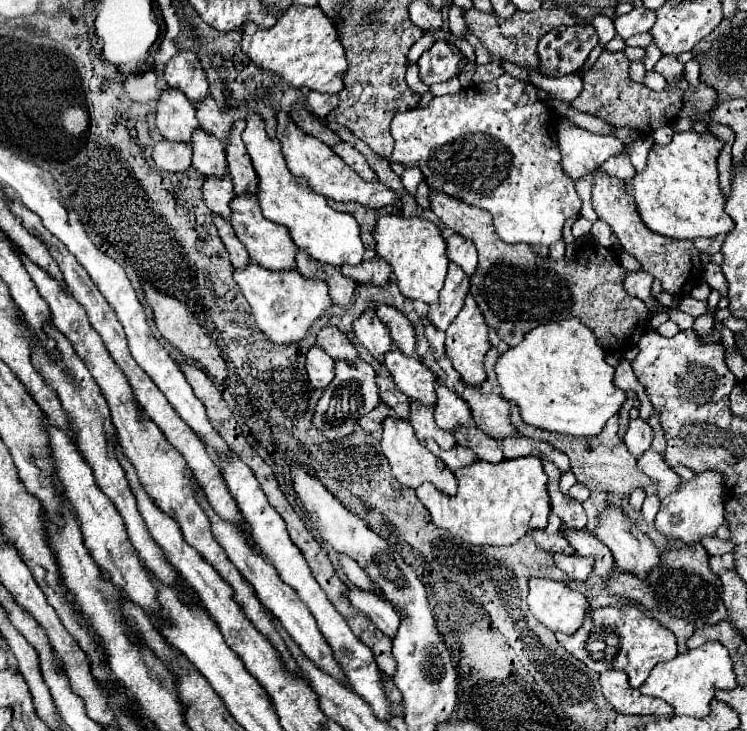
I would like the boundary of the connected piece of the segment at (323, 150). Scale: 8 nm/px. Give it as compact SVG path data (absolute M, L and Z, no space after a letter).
M286 112L278 114L278 126L276 126L276 138L282 144L282 152L286 158L286 164L290 168L290 172L294 176L302 176L308 180L308 184L318 192L324 194L326 198L338 200L338 202L348 202L348 200L355 200L368 208L378 210L384 206L396 206L400 200L398 196L386 186L382 186L380 182L364 182L358 174L354 174L344 160L334 154L334 150L330 146L326 146L324 142L316 140L310 134L300 132L300 128L292 122L292 118Z

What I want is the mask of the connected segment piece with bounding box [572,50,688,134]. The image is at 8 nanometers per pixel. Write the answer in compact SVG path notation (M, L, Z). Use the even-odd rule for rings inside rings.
M604 50L588 74L582 76L584 88L580 96L572 102L572 106L580 112L592 114L608 124L628 126L640 134L650 134L654 128L662 124L672 124L682 106L682 94L686 90L686 80L682 78L678 86L664 88L662 92L652 92L644 84L636 84L628 76L628 60L624 52L608 52Z

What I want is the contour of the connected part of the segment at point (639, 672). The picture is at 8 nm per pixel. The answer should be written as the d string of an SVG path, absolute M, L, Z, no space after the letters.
M636 606L592 610L576 634L566 636L562 632L556 632L556 638L562 648L574 654L592 672L602 674L606 670L624 670L630 678L630 686L634 688L640 688L644 684L656 664L668 662L678 654L676 636L654 618L644 616L644 612L640 612Z

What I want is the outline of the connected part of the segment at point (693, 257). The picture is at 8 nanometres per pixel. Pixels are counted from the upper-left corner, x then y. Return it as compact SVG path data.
M598 174L594 180L594 188L592 188L592 204L594 204L598 218L604 220L612 228L622 248L640 262L642 270L646 270L648 274L652 274L656 280L662 282L664 292L670 292L676 298L690 296L690 290L702 278L700 252L694 248L692 240L674 240L674 238L666 238L666 236L650 232L642 224L634 202L624 192L624 180L620 178Z

